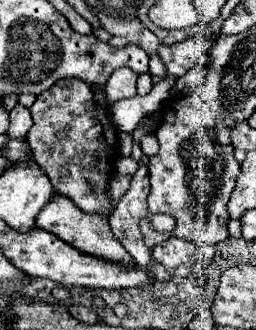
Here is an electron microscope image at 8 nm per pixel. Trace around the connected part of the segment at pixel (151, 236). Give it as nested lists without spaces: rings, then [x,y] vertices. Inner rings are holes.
[[[143,218],[143,220],[139,222],[139,226],[141,226],[143,242],[145,242],[145,246],[147,246],[147,248],[155,248],[155,244],[163,240],[163,234],[155,232],[155,230],[151,228],[151,224],[149,224],[149,220],[147,220],[147,218]]]

